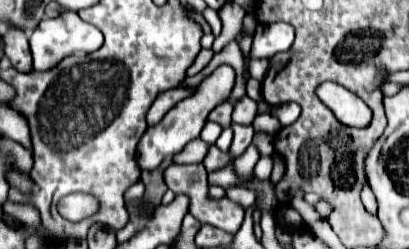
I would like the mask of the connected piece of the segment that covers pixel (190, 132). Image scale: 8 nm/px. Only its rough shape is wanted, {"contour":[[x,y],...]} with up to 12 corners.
{"contour":[[221,64],[137,144],[155,170],[179,154],[231,94],[235,72]]}

